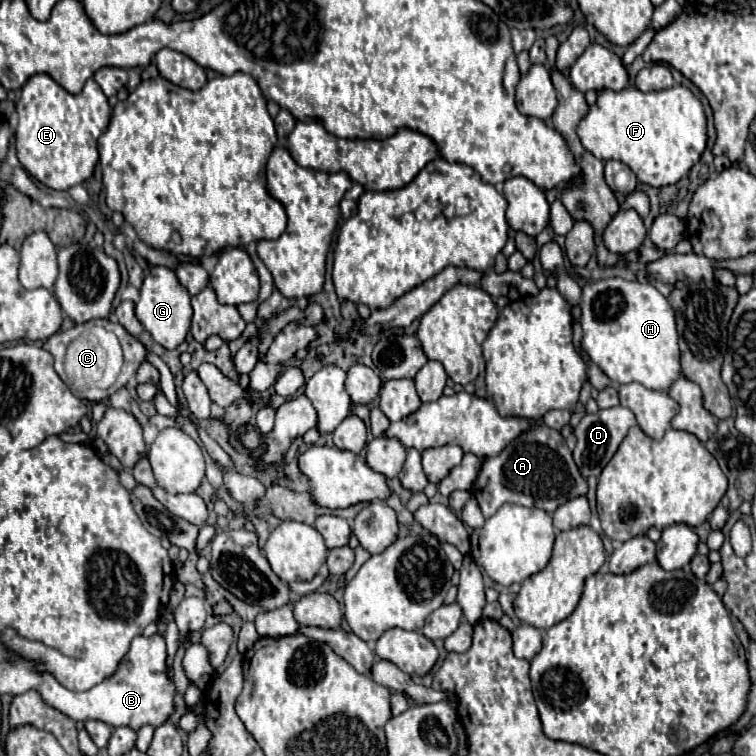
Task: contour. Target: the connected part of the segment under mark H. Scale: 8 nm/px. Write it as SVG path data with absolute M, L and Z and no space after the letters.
M621 277L613 279L601 279L591 281L583 287L581 293L581 329L583 339L581 347L589 353L593 363L601 367L601 371L613 381L613 383L631 383L637 381L647 389L655 391L667 391L675 379L681 377L681 365L679 365L679 345L677 345L677 327L675 327L675 313L669 301L655 289L651 283L639 283L639 281L625 281Z

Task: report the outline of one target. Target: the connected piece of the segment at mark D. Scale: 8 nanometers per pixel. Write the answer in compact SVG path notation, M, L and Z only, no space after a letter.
M621 405L611 407L611 409L603 409L603 411L599 411L599 413L595 413L595 415L589 415L589 413L587 413L587 415L581 419L581 423L579 423L579 425L575 427L575 431L573 431L575 437L577 437L577 445L575 445L575 449L573 449L573 459L575 459L579 471L581 471L581 475L583 475L585 479L589 479L589 477L599 477L599 475L601 475L601 471L603 471L605 465L611 461L611 457L615 455L615 451L617 451L617 447L621 445L623 437L627 435L627 431L629 431L633 425L637 425L635 415L633 415L627 407L621 407Z

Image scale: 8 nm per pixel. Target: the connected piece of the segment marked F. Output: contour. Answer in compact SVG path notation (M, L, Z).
M683 85L651 93L641 93L633 87L619 93L605 89L599 93L597 103L589 107L577 133L583 147L595 157L621 161L641 183L665 187L687 177L691 167L699 163L707 147L707 117L701 101Z

